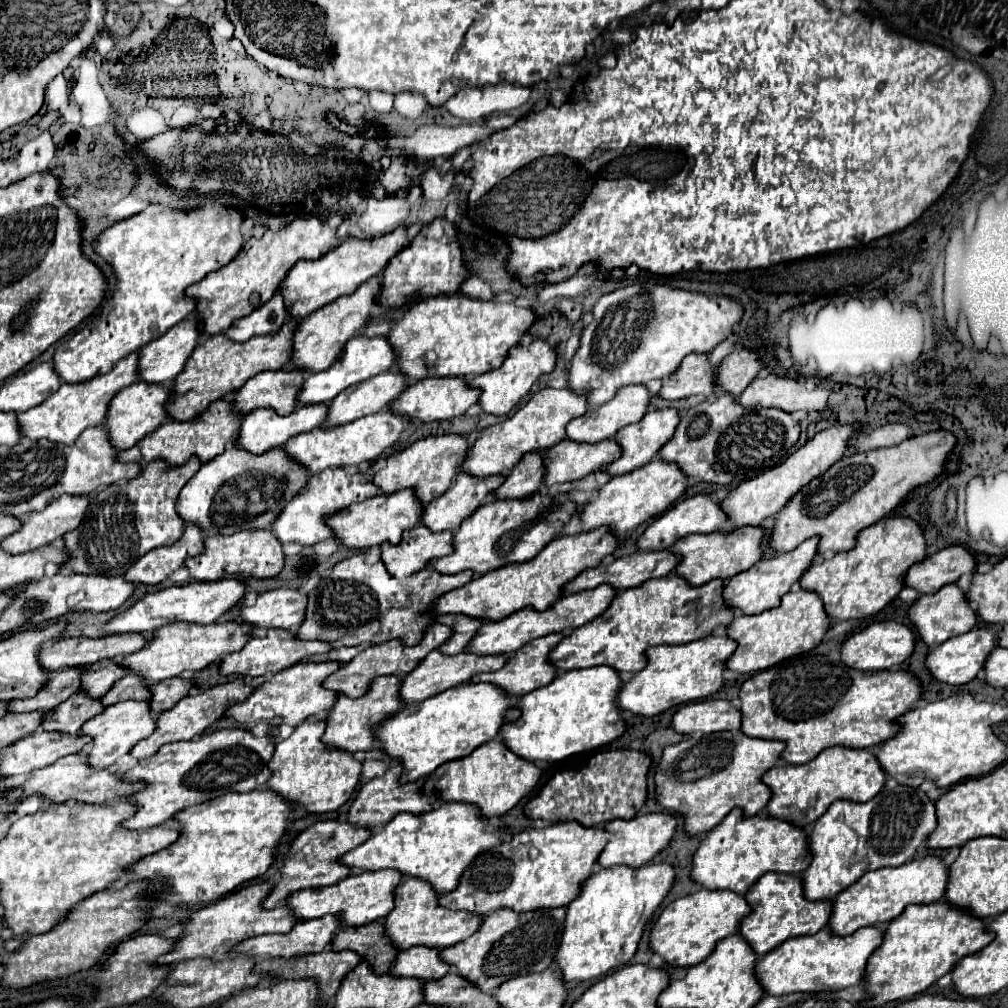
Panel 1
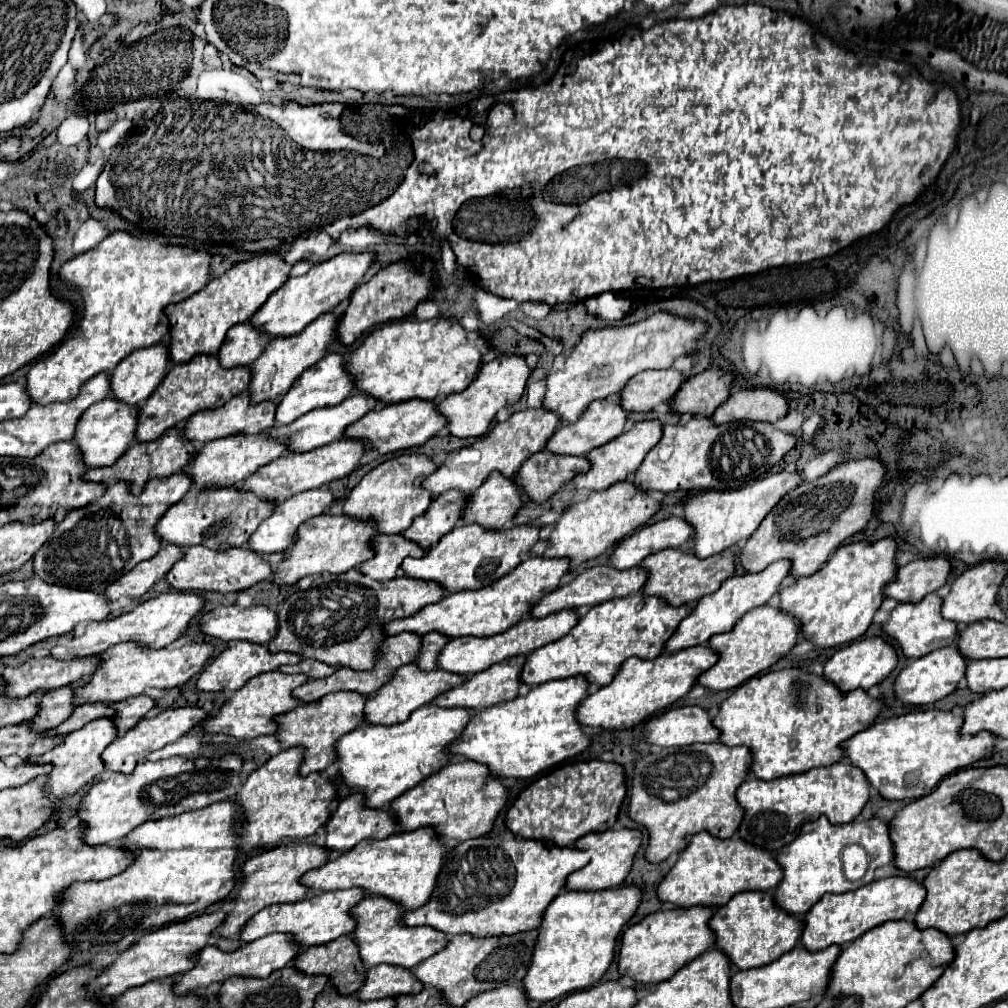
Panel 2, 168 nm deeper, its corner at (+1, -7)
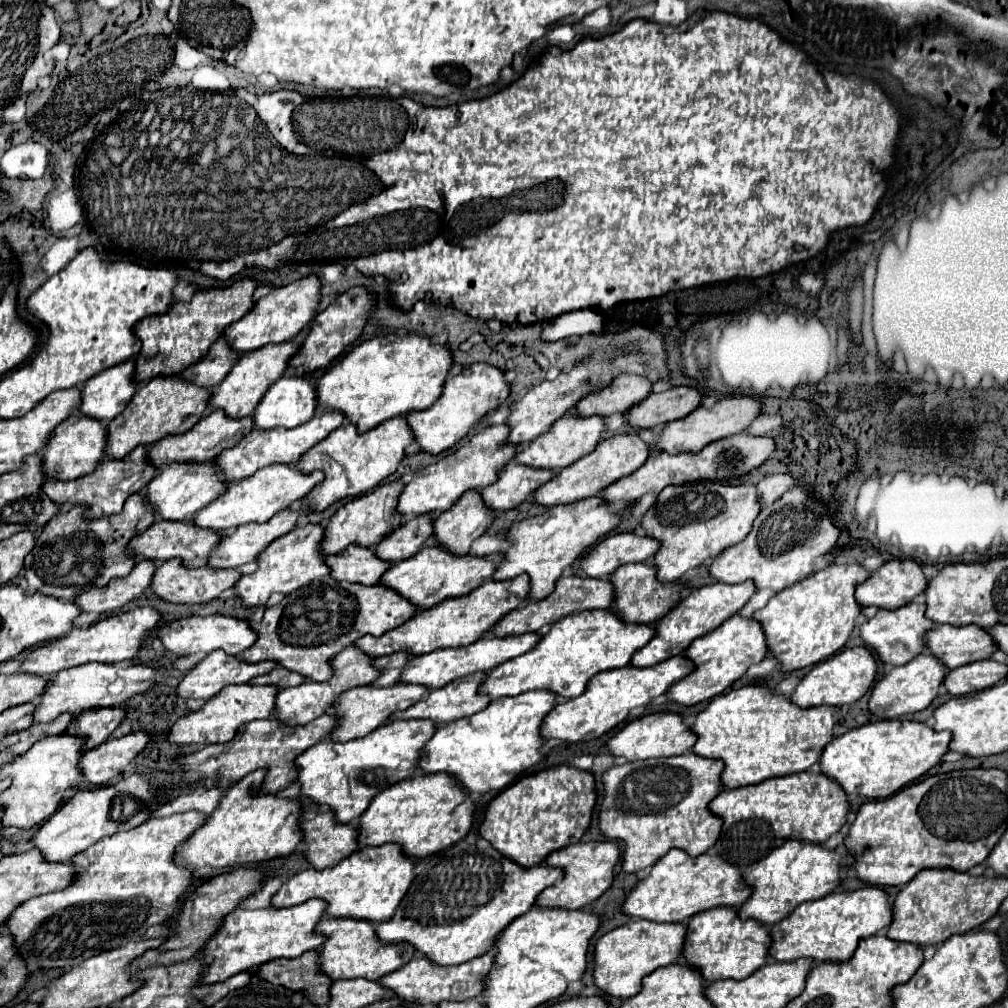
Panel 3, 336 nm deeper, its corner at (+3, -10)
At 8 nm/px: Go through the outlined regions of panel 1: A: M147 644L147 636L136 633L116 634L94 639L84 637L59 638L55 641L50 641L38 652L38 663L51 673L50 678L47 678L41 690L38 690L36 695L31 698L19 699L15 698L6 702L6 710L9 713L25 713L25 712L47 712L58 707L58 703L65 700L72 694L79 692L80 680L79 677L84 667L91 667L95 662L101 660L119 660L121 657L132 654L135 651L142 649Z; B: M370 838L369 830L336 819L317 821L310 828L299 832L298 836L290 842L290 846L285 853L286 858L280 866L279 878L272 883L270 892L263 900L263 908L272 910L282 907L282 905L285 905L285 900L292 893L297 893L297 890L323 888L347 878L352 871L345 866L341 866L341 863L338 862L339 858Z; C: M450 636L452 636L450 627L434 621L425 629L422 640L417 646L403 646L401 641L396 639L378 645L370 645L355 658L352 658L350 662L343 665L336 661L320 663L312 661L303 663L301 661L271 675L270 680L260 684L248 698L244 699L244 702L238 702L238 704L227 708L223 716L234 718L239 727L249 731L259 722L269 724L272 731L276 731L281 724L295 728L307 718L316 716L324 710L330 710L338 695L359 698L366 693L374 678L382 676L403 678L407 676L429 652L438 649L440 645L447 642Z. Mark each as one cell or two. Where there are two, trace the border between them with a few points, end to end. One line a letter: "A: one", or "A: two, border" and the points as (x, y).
A: two, border (81, 669), (79, 667), (67, 667), (51, 673)
B: one
C: two, border (340, 664), (337, 669), (322, 681), (322, 684), (327, 689), (339, 694)

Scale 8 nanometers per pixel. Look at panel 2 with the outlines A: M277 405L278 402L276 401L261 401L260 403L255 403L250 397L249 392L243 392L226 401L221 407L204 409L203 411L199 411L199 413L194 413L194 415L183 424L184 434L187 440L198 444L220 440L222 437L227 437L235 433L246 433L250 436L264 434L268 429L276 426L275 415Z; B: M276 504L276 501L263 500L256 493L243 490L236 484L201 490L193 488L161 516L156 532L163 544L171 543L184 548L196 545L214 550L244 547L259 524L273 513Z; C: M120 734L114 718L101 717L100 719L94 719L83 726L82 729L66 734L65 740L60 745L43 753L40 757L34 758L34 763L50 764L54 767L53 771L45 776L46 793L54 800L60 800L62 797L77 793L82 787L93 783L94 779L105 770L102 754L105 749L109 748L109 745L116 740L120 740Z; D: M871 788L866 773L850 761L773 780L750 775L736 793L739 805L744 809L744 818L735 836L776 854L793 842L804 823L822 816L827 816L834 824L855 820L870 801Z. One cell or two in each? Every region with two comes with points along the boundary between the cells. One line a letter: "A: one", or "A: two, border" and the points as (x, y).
A: one
B: one
C: one
D: one

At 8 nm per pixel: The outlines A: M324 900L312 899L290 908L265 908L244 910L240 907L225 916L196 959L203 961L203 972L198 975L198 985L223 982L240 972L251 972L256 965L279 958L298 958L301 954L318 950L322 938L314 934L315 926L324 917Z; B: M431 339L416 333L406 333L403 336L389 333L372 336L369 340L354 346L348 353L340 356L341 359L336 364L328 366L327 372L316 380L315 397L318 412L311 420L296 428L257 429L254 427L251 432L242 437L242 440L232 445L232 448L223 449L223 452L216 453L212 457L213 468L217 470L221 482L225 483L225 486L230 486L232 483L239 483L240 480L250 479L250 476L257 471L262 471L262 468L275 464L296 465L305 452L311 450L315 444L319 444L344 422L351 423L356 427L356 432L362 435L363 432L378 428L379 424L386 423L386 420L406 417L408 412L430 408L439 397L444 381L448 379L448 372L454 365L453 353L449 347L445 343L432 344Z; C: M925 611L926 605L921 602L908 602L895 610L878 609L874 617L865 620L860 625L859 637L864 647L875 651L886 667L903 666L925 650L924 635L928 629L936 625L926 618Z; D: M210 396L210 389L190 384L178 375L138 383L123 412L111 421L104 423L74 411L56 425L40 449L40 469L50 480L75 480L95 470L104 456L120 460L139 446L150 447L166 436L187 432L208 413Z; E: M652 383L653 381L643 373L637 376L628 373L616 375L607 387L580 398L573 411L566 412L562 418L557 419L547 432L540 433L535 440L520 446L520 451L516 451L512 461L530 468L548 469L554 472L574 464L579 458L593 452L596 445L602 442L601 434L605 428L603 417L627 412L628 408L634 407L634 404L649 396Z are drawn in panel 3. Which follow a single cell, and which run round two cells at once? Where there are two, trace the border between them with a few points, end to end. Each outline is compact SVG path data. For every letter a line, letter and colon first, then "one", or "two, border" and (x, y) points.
A: one
B: two, border (318, 411), (335, 410), (345, 421)
C: one
D: two, border (106, 423), (104, 427), (106, 431), (106, 444), (103, 448), (105, 455)
E: two, border (572, 412), (582, 416), (593, 414), (602, 417)

